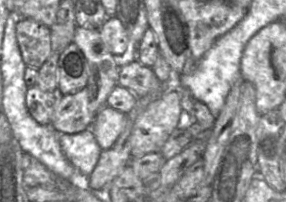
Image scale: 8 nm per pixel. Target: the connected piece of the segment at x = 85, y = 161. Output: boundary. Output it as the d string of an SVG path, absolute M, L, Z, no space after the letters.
M92 129L79 133L61 133L61 149L69 162L85 177L89 177L95 169L102 149Z

